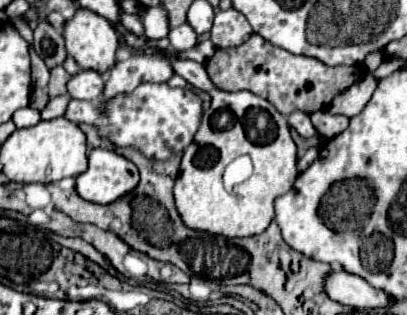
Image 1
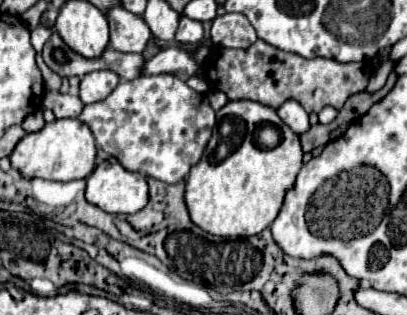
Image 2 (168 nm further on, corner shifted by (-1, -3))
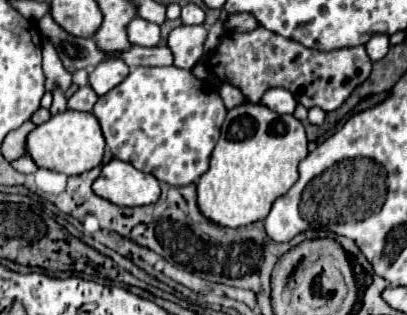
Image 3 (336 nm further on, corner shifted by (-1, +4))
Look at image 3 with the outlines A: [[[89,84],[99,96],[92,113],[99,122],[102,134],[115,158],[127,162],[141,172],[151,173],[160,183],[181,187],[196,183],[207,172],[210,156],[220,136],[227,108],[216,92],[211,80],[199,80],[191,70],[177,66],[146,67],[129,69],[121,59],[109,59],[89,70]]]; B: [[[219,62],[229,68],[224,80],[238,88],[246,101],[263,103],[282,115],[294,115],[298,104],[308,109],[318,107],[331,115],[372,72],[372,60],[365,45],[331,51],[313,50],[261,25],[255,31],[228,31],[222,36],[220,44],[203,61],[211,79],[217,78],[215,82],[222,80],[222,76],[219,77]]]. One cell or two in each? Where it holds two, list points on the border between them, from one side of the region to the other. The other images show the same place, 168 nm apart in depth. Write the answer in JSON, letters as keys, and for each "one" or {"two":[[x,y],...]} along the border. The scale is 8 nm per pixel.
{"A":{"two":[[130,69],[128,74],[119,83],[99,96]]},"B":{"two":[[261,102],[260,99],[271,87],[278,86],[284,87],[298,103]]}}

